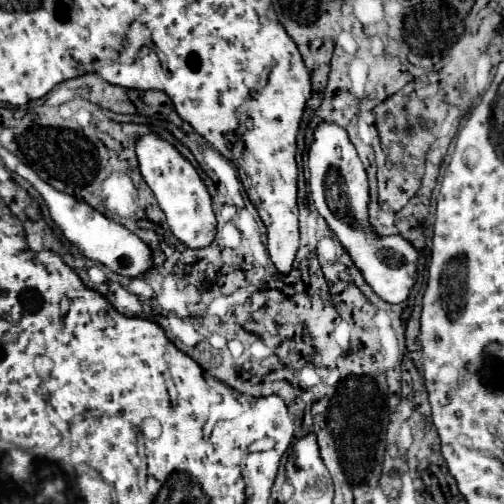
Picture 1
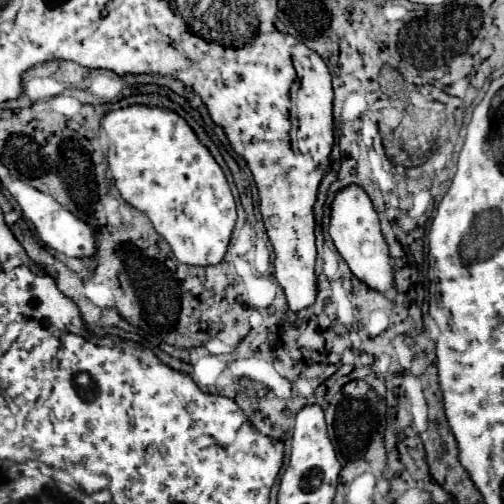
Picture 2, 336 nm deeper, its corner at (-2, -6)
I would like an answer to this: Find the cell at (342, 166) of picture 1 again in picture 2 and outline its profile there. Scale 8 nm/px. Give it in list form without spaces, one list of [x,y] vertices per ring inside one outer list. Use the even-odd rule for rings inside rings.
[[[348,186],[340,190],[332,204],[332,220],[330,220],[330,236],[340,252],[340,256],[346,260],[350,270],[356,278],[360,278],[364,284],[378,292],[388,292],[394,288],[394,272],[390,266],[390,254],[388,244],[380,232],[380,220],[378,214],[368,198],[368,194],[358,186]]]

